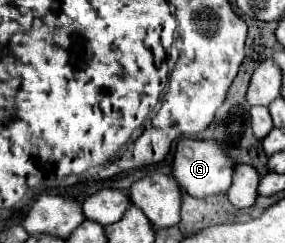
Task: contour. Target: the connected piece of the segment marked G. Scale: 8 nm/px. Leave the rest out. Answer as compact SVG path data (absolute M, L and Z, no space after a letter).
M180 139L176 145L176 153L174 153L174 179L178 181L178 185L190 193L192 197L210 197L210 195L220 195L226 193L232 185L232 177L234 177L234 163L230 161L230 157L226 157L226 151L222 149L222 145L218 145L218 141L210 141L210 139Z

